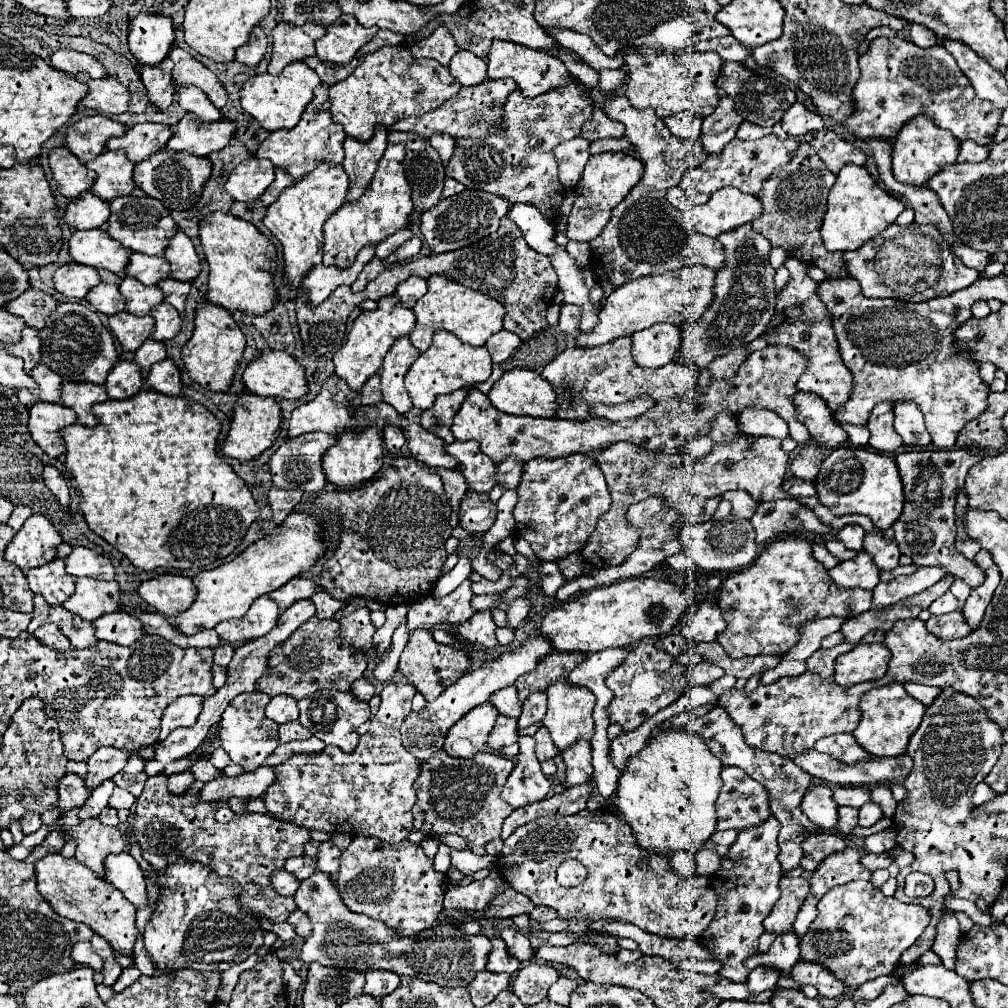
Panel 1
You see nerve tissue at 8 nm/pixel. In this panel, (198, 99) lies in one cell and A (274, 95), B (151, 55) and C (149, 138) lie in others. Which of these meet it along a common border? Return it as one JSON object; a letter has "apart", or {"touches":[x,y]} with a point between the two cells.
{"A":"apart","B":"apart","C":"apart"}

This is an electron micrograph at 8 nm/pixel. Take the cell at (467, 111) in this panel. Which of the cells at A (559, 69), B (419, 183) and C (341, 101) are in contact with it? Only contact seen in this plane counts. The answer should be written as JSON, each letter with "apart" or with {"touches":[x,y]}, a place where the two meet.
{"A":{"touches":[505,77]},"B":{"touches":[410,131]},"C":{"touches":[429,111]}}

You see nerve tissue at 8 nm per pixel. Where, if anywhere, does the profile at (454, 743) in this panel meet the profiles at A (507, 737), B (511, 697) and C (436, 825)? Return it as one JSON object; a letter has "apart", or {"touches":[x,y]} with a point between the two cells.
{"A":{"touches":[492,728]},"B":{"touches":[493,706]},"C":{"touches":[457,757]}}

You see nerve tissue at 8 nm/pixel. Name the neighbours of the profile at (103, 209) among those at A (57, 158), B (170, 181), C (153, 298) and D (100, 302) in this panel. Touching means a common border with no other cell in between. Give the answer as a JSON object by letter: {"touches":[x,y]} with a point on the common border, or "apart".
{"A":{"touches":[80,194]},"B":"apart","C":"apart","D":"apart"}

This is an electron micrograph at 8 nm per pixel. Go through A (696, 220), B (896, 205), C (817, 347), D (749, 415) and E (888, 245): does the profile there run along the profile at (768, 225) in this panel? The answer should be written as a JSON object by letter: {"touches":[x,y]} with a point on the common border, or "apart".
{"A":{"touches":[762,208]},"B":{"touches":[823,219]},"C":{"touches":[799,259]},"D":"apart","E":{"touches":[845,264]}}

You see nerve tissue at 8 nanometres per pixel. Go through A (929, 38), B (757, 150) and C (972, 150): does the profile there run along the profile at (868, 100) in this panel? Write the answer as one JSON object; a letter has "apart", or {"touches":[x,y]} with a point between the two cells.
{"A":{"touches":[922,46]},"B":"apart","C":{"touches":[975,142]}}

